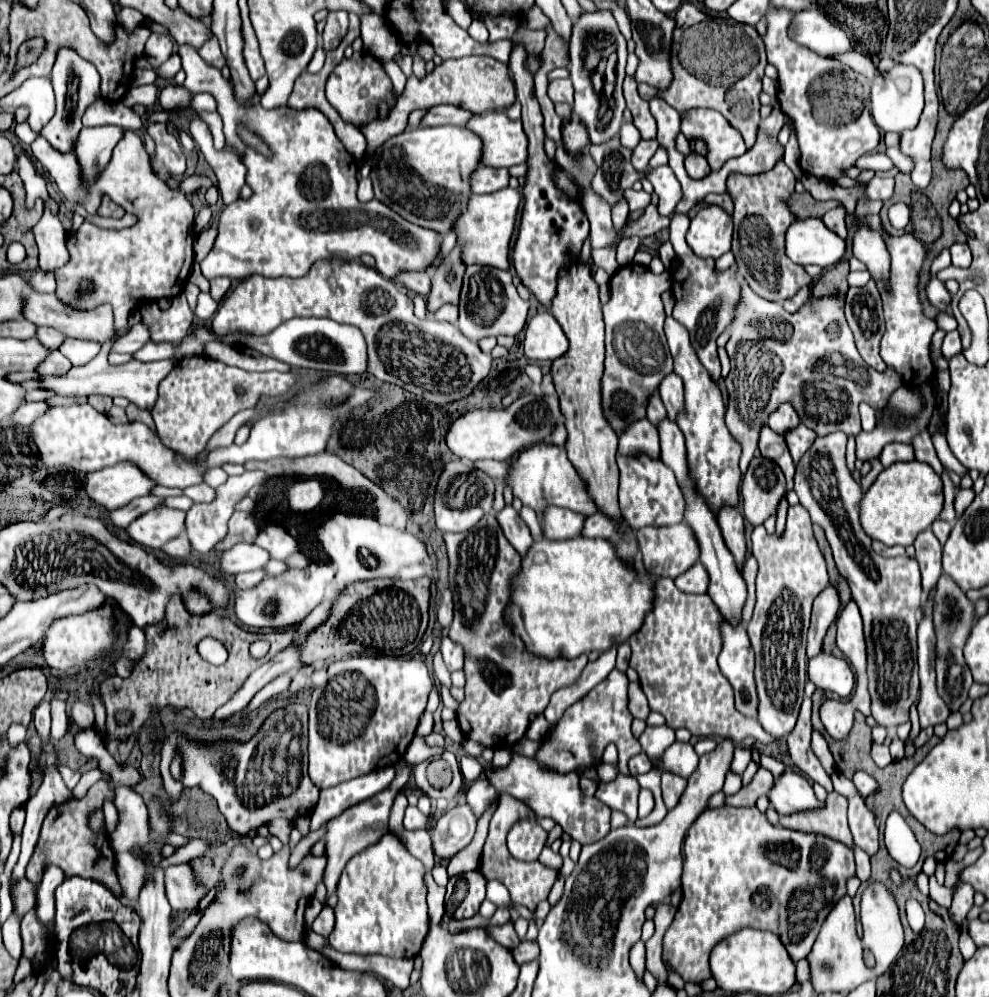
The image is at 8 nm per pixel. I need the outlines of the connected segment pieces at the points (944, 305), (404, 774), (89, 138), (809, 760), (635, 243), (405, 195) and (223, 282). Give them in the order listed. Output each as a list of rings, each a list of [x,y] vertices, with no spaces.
[[[931,277],[929,285],[927,285],[927,297],[941,311],[947,311],[949,305],[951,305],[951,293],[947,291],[945,283],[939,281],[937,277]]]
[[[397,769],[397,777],[395,777],[395,783],[383,791],[381,795],[375,795],[363,803],[357,803],[355,807],[343,811],[339,817],[331,819],[325,823],[325,857],[327,857],[327,867],[325,867],[325,873],[323,873],[323,883],[327,887],[327,897],[331,897],[337,889],[339,883],[339,877],[347,865],[347,861],[365,851],[367,847],[375,845],[387,831],[389,831],[389,809],[393,805],[393,799],[397,795],[397,791],[403,789],[403,785],[407,783],[409,779],[409,771],[407,769]]]
[[[113,125],[81,129],[73,153],[81,169],[83,191],[87,191],[91,183],[95,183],[95,179],[103,173],[103,169],[111,161],[111,153],[119,141],[119,135],[123,135],[123,129]]]
[[[805,697],[797,725],[795,725],[795,731],[787,739],[789,755],[791,755],[793,763],[807,777],[811,777],[815,783],[823,785],[827,791],[831,791],[833,789],[831,777],[825,773],[825,769],[821,767],[821,761],[817,759],[817,755],[811,749],[811,731],[813,731],[813,727],[811,727],[811,699]]]
[[[625,237],[619,243],[619,247],[617,247],[617,261],[619,261],[619,265],[631,263],[631,259],[633,259],[635,251],[639,249],[639,245],[641,245],[641,239],[639,237]]]
[[[421,127],[415,131],[403,131],[401,135],[391,137],[371,159],[371,181],[375,189],[375,199],[397,211],[403,219],[433,229],[441,235],[453,231],[457,219],[467,209],[471,191],[471,173],[481,165],[483,141],[477,133],[467,127]]]
[[[219,277],[219,279],[213,279],[211,281],[211,297],[217,301],[217,303],[221,303],[221,299],[225,297],[225,293],[229,291],[229,287],[231,287],[231,281],[227,279],[227,277]]]

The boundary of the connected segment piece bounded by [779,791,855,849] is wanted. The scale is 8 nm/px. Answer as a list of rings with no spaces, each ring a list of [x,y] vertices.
[[[831,791],[823,811],[803,811],[801,815],[783,815],[779,823],[793,831],[825,835],[853,849],[855,843],[847,825],[847,805],[849,805],[847,797],[839,795],[837,791]]]

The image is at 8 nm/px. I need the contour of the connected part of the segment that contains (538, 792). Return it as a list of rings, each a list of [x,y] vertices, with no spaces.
[[[513,747],[511,751],[511,761],[507,767],[489,767],[485,771],[485,777],[489,783],[499,791],[499,793],[509,793],[521,801],[525,801],[539,817],[551,817],[555,823],[563,827],[565,833],[569,833],[573,839],[577,839],[581,845],[595,843],[603,839],[609,831],[609,819],[611,819],[611,809],[595,797],[583,797],[579,795],[579,775],[575,771],[569,773],[557,773],[553,769],[543,767],[539,761],[519,755]]]

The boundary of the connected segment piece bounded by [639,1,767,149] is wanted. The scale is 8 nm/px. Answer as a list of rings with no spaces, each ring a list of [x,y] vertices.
[[[685,1],[675,13],[675,29],[673,29],[673,47],[671,47],[671,85],[661,91],[651,87],[649,83],[639,83],[639,95],[645,101],[653,97],[669,103],[677,113],[685,113],[689,109],[715,109],[719,111],[737,131],[741,131],[747,149],[753,147],[759,127],[759,93],[761,93],[761,77],[767,65],[763,41],[755,27],[737,23],[733,19],[719,19],[703,9],[699,9],[693,1]]]

